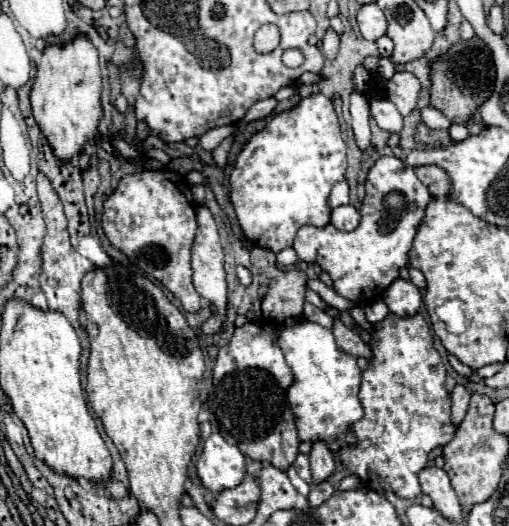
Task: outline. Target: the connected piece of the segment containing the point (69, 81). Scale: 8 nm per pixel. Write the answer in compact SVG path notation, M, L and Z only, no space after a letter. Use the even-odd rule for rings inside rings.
M78 36L66 46L48 46L42 52L30 94L32 116L58 160L70 162L74 156L82 154L86 142L100 138L100 92L102 78L98 66L98 50L86 36Z

